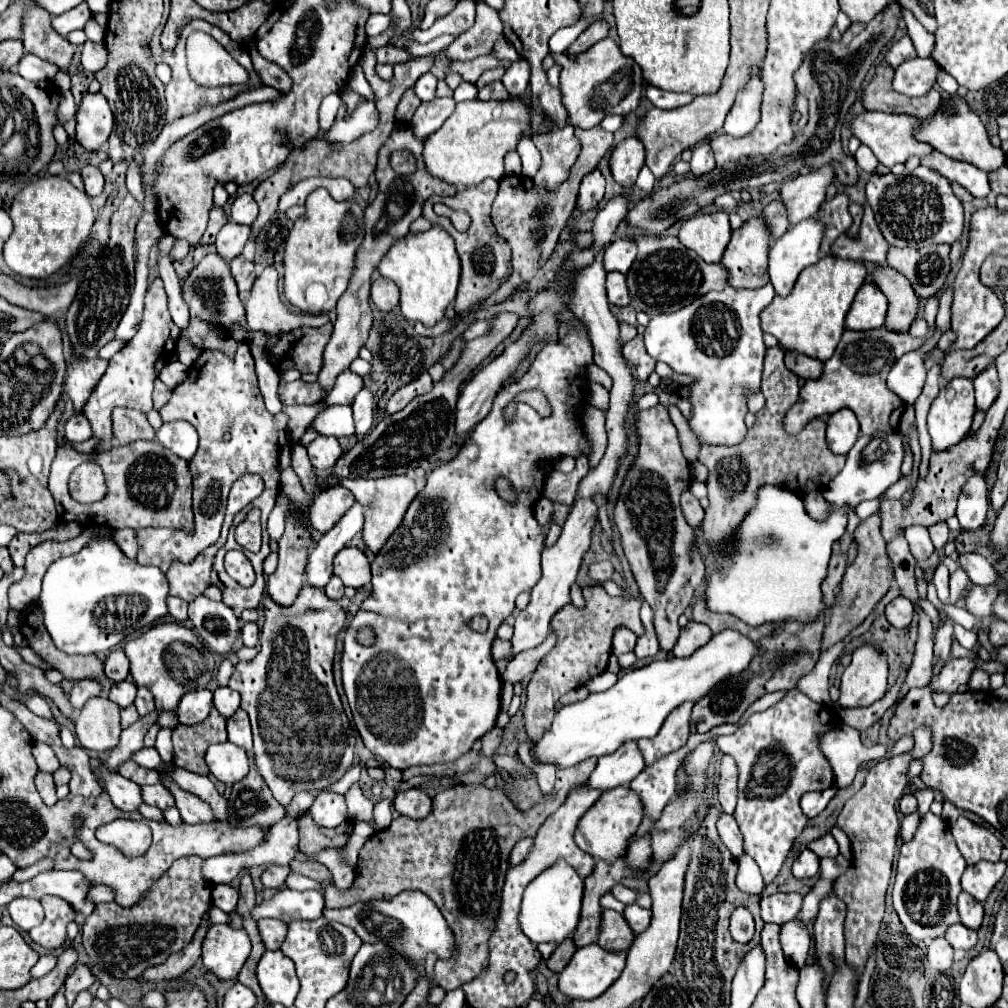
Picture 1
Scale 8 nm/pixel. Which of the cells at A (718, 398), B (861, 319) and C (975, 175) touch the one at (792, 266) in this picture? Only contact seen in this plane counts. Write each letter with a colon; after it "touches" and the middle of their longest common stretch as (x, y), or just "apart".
A: touches (773, 288)
B: apart
C: apart

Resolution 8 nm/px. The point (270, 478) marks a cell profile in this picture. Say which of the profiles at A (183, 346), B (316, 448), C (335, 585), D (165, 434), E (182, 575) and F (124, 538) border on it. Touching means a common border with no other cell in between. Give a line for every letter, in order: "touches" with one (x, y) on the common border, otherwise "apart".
A: touches (195, 359)
B: apart
C: apart
D: touches (194, 429)
E: touches (190, 560)
F: touches (138, 544)

